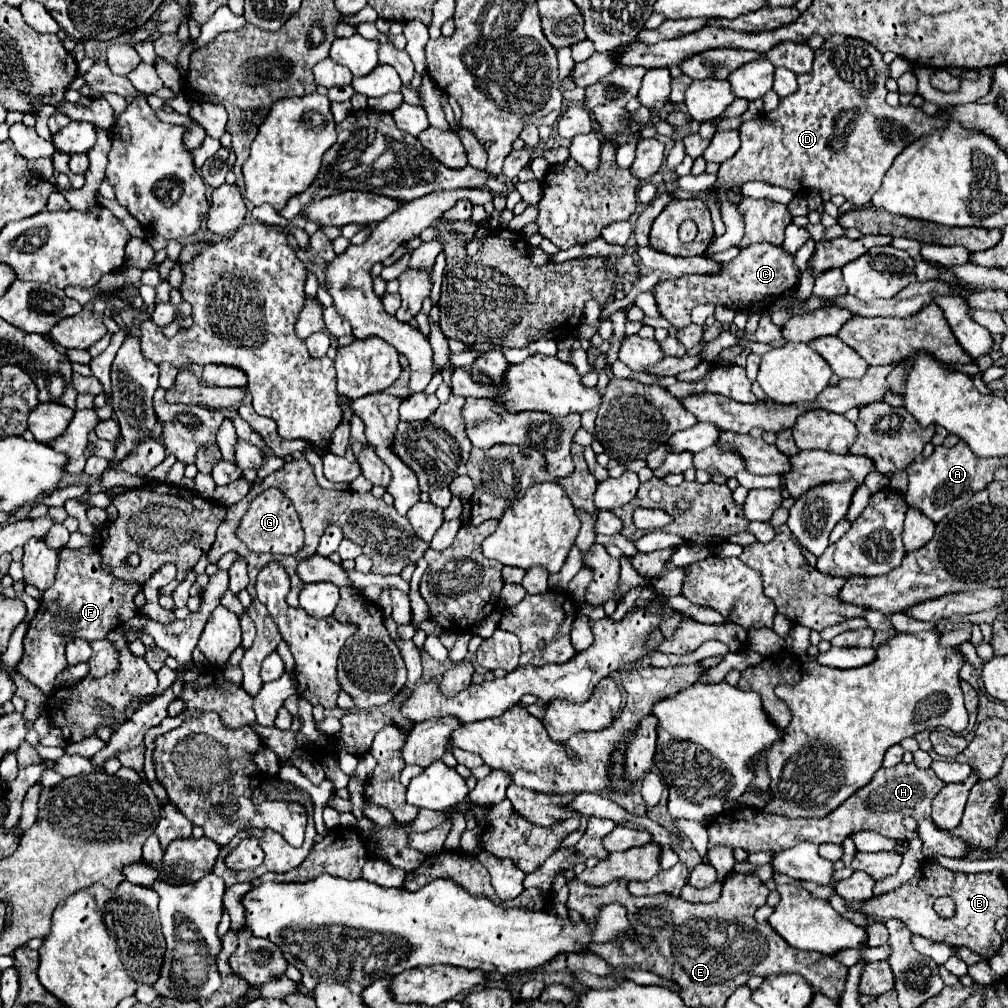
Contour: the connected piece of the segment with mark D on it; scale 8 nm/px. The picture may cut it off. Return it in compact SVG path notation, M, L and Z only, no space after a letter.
M835 34L827 38L823 46L815 52L811 74L797 76L797 84L799 84L797 92L793 92L787 98L781 98L781 104L775 112L761 114L755 120L743 122L739 130L741 148L733 158L721 164L717 174L721 218L727 226L727 232L715 242L711 242L709 252L723 252L735 246L743 238L743 216L739 216L735 202L731 202L731 192L727 190L729 186L743 186L749 180L761 180L761 182L771 182L775 186L783 186L799 196L817 188L823 200L829 200L835 194L843 194L855 206L869 204L871 196L879 190L881 180L889 170L889 166L893 164L895 156L907 144L915 142L919 136L943 126L943 120L927 116L919 108L913 108L913 106L891 108L885 102L887 78L889 78L889 64L885 64L881 52L875 46L843 34Z

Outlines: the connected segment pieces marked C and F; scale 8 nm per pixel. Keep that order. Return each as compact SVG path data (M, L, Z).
M749 244L741 248L739 256L731 262L723 264L717 274L705 276L679 276L661 280L653 288L653 296L659 308L659 314L669 320L675 328L685 328L691 324L691 310L697 304L715 304L727 306L731 310L745 310L745 312L759 312L769 308L781 294L793 290L797 286L797 268L793 264L793 256L789 256L783 248L773 248L773 244Z
M95 548L61 550L55 582L43 592L41 608L37 610L25 634L25 652L17 664L17 672L33 682L45 696L51 696L55 690L55 676L65 670L63 652L67 640L101 640L111 628L123 626L123 622L137 616L133 596L139 590L139 584L123 584L123 580L115 580L111 574L103 572L101 556Z

